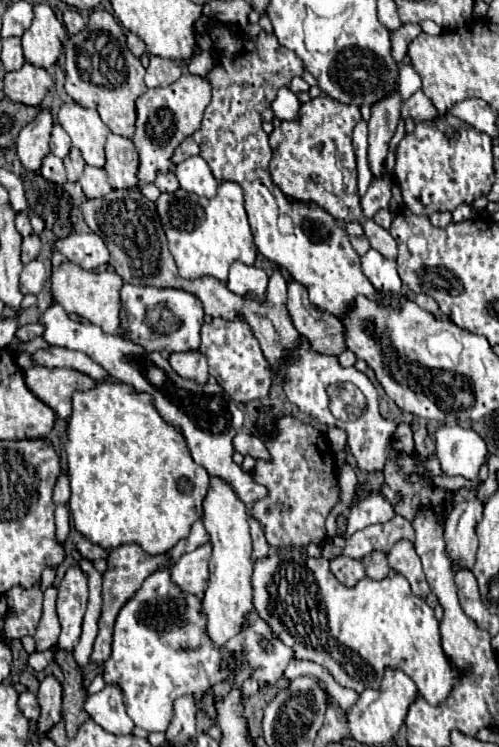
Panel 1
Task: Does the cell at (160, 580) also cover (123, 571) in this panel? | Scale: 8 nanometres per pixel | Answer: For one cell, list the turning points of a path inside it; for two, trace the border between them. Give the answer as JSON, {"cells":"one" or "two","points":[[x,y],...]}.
{"cells":"two","points":[[111,650],[113,627],[118,612],[136,594],[144,580],[152,572],[163,568],[167,564],[165,555]]}

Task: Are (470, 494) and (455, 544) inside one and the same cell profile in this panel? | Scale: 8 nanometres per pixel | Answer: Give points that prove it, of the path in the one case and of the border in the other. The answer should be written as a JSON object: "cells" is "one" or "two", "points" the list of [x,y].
{"cells":"one","points":[[467,518]]}

